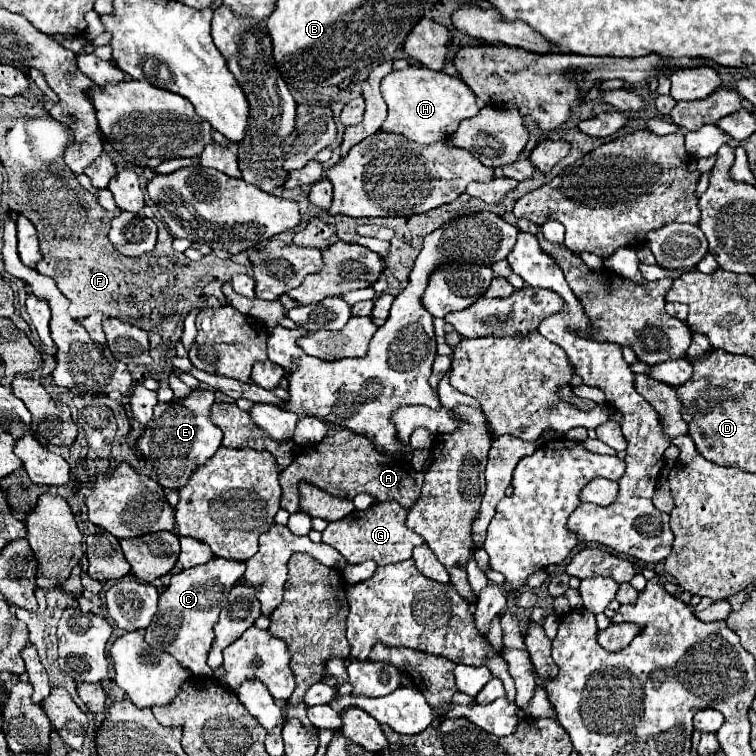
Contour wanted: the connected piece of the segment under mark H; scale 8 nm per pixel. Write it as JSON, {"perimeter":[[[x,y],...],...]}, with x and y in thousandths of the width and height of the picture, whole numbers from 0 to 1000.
{"perimeter":[[[542,87],[537,93],[516,95],[505,108],[505,127],[513,140],[513,153],[505,164],[508,175],[532,177],[553,190],[574,190],[595,183],[606,164],[632,151],[627,122],[601,101],[571,95],[561,87]]]}

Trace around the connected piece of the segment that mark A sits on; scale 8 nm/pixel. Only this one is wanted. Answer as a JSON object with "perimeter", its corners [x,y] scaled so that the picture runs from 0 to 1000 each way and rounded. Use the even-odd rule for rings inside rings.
{"perimeter":[[[437,566],[423,587],[405,590],[392,601],[389,611],[378,619],[378,624],[370,627],[368,638],[373,643],[373,659],[370,672],[389,680],[394,677],[394,638],[405,635],[421,643],[423,648],[431,648],[439,656],[466,661],[471,653],[484,651],[497,659],[497,664],[521,661],[532,667],[534,672],[542,672],[558,648],[561,624],[550,624],[534,611],[534,606],[511,603],[495,595],[495,590],[487,585],[487,579],[476,579],[474,574],[466,574],[455,566]]]}

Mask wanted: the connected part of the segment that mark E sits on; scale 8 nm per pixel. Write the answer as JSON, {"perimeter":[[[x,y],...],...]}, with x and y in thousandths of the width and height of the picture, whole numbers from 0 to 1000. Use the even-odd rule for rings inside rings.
{"perimeter":[[[257,516],[249,526],[209,534],[204,540],[204,553],[193,561],[188,577],[180,582],[180,595],[196,611],[201,611],[201,624],[217,648],[238,648],[243,638],[251,635],[254,622],[265,619],[278,608],[294,587],[294,574],[288,563],[275,556],[275,542],[283,532],[280,516]]]}

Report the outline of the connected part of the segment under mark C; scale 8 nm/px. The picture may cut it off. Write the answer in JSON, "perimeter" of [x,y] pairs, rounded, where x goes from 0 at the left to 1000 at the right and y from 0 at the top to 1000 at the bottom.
{"perimeter":[[[280,738],[270,749],[230,759],[225,775],[212,788],[209,812],[193,831],[193,849],[206,860],[230,868],[238,881],[249,884],[257,894],[280,894],[280,886],[272,878],[272,868],[280,852],[280,828],[286,825],[286,817],[296,804],[307,775],[320,765],[320,759],[323,743],[317,746],[296,738]]]}

